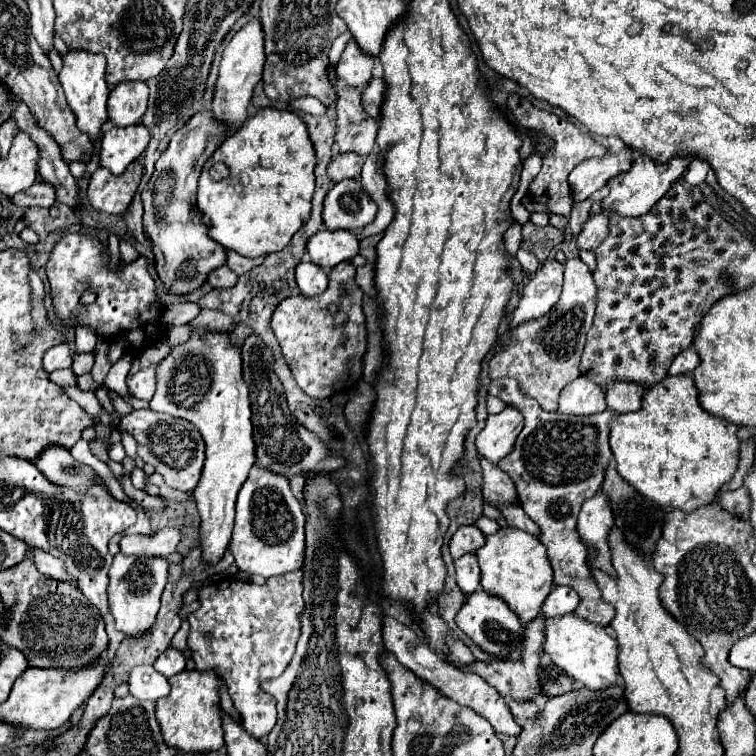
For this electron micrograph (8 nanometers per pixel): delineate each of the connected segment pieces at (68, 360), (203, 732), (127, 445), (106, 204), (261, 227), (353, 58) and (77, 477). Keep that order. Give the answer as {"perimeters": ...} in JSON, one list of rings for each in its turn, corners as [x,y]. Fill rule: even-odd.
{"perimeters":[[[[56,345],[44,353],[42,367],[52,373],[54,369],[68,369],[72,365],[72,355],[68,345]]],[[[180,671],[168,681],[172,685],[170,695],[156,701],[156,719],[166,745],[184,753],[208,753],[222,749],[224,739],[218,697],[220,677],[214,671]]],[[[121,433],[122,440],[121,443],[124,447],[124,450],[126,452],[126,455],[132,459],[134,459],[136,466],[143,470],[145,463],[140,459],[140,457],[137,455],[137,443],[134,437],[132,435],[127,433]]],[[[138,161],[130,163],[126,173],[114,177],[108,169],[98,167],[88,181],[86,197],[92,209],[104,213],[124,213],[136,193],[142,177],[142,165]]],[[[260,109],[254,117],[244,121],[242,127],[232,131],[224,143],[214,151],[210,163],[204,165],[198,185],[198,209],[204,215],[204,223],[210,227],[210,237],[230,251],[244,257],[258,257],[280,251],[288,245],[292,235],[310,217],[310,199],[314,193],[314,165],[316,155],[308,137],[304,121],[292,111]],[[218,167],[226,167],[226,175],[220,177]]],[[[350,39],[336,65],[336,75],[342,77],[350,87],[364,87],[372,77],[372,67],[374,57],[366,57],[366,53],[358,49],[358,43]]],[[[48,445],[42,451],[42,457],[32,463],[48,481],[54,481],[54,485],[70,487],[82,495],[86,495],[90,487],[98,485],[94,479],[96,471],[90,465],[76,461],[70,451],[60,445]]]]}

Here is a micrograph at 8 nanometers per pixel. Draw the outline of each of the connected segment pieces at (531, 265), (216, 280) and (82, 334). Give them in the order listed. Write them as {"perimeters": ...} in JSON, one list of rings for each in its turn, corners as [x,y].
{"perimeters":[[[[520,248],[515,257],[518,259],[522,269],[528,274],[534,274],[540,267],[540,262],[538,259],[526,250]]],[[[226,265],[214,269],[214,271],[208,275],[208,283],[210,283],[212,287],[218,287],[218,289],[220,289],[220,287],[232,287],[236,281],[238,281],[236,273],[232,273]]],[[[78,327],[75,331],[75,352],[92,352],[96,346],[97,337],[86,327]]]]}

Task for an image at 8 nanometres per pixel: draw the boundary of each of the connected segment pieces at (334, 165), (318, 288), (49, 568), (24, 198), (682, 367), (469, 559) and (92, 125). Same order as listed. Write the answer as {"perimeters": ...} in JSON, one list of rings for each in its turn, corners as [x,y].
{"perimeters":[[[[340,153],[328,165],[328,177],[338,183],[344,179],[360,179],[364,157],[358,153]]],[[[300,261],[296,265],[296,283],[302,295],[314,297],[328,287],[328,275],[322,267],[314,265],[312,261]]],[[[38,549],[34,553],[34,563],[40,569],[40,573],[44,573],[46,577],[54,577],[58,581],[76,585],[76,581],[70,577],[70,573],[66,573],[66,565],[62,565],[62,561],[58,561],[58,557],[54,557],[54,555]]],[[[34,183],[30,189],[16,193],[12,201],[20,207],[50,207],[54,203],[56,187],[50,183]]],[[[686,349],[674,359],[674,363],[670,365],[668,375],[674,375],[674,377],[676,375],[688,375],[696,369],[696,365],[698,365],[698,355],[692,349]]],[[[462,555],[460,559],[454,561],[454,567],[456,567],[456,581],[458,581],[458,587],[470,595],[474,593],[478,587],[480,587],[480,569],[478,569],[478,561],[476,561],[476,555]]],[[[70,51],[64,59],[64,67],[60,71],[60,83],[66,93],[66,101],[70,109],[76,115],[76,127],[90,137],[92,143],[96,143],[102,125],[108,121],[108,111],[106,111],[106,99],[108,99],[108,85],[104,81],[106,73],[106,57],[102,55],[92,55],[86,51]]]]}

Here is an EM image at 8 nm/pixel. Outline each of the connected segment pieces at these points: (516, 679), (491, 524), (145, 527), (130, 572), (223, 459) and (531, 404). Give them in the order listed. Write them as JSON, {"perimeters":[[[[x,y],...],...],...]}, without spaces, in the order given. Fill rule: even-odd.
{"perimeters":[[[[538,615],[534,621],[530,621],[530,625],[526,625],[526,643],[522,647],[522,661],[494,661],[494,663],[480,663],[476,661],[474,665],[470,667],[464,667],[464,665],[458,665],[460,669],[464,671],[472,671],[472,673],[478,673],[480,677],[484,677],[496,691],[500,691],[500,695],[512,695],[514,699],[534,699],[540,695],[540,683],[538,683],[538,667],[540,667],[540,653],[542,653],[542,641],[546,637],[546,631],[544,631],[544,623],[546,623],[546,617],[544,615]]],[[[484,515],[476,521],[476,527],[478,527],[486,537],[488,537],[488,535],[494,535],[494,533],[500,529],[500,525],[498,525],[496,521],[492,521],[492,519],[484,517]]],[[[140,505],[136,507],[137,521],[130,529],[124,531],[124,535],[130,535],[130,533],[150,533],[150,531],[152,531],[152,529],[150,529],[150,523],[148,523],[148,517],[145,515],[145,508],[140,507]]],[[[126,555],[114,557],[114,563],[110,567],[110,583],[108,583],[108,605],[110,605],[110,613],[116,619],[118,631],[126,635],[138,635],[148,631],[154,625],[156,613],[160,607],[160,595],[168,579],[168,567],[170,567],[170,561],[166,559],[154,559],[154,557],[136,559]]],[[[192,327],[190,339],[174,345],[158,363],[158,385],[150,409],[190,421],[206,443],[206,463],[194,497],[200,513],[202,557],[206,563],[214,565],[222,559],[232,539],[236,495],[256,463],[250,395],[242,377],[240,347],[232,343],[230,331]]],[[[510,377],[494,379],[490,395],[500,397],[506,405],[514,405],[524,415],[524,429],[516,439],[516,447],[498,463],[498,467],[510,475],[522,509],[542,531],[542,543],[548,549],[548,559],[554,569],[554,583],[568,585],[580,593],[582,603],[576,609],[578,617],[608,627],[614,609],[602,601],[600,591],[590,577],[586,567],[586,547],[578,539],[576,519],[580,505],[602,487],[606,469],[614,459],[608,445],[614,411],[602,411],[588,417],[570,417],[560,415],[558,411],[548,413],[532,397],[526,397],[518,381]]]]}

